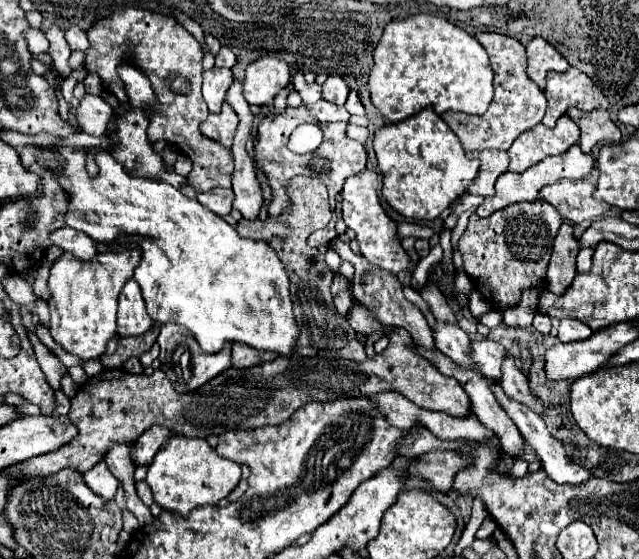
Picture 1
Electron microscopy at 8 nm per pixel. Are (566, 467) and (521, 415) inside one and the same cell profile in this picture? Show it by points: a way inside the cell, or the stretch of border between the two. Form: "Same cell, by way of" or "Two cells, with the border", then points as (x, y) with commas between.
Same cell, by way of (563, 469), (530, 436)

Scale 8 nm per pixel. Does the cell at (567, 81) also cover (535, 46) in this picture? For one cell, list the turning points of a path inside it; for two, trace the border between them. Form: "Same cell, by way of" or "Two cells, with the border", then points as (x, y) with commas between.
Two cells, with the border (544, 91), (547, 84), (546, 76), (548, 72), (554, 71), (562, 73), (565, 72), (569, 67)

